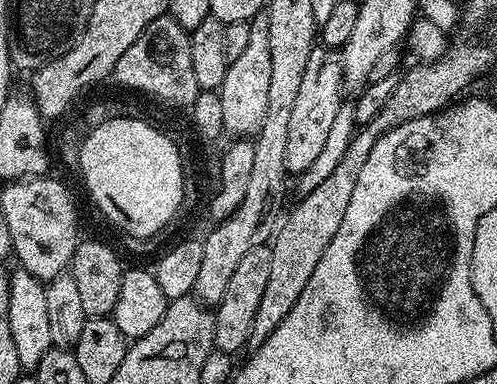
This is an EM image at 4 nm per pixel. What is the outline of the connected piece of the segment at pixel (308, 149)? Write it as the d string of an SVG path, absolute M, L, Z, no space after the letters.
M314 46L311 57L307 57L307 69L303 72L295 106L291 108L291 125L287 129L285 170L290 176L296 177L304 173L323 150L331 125L335 122L335 113L339 113L343 105L341 91L345 90L340 54L331 47Z

